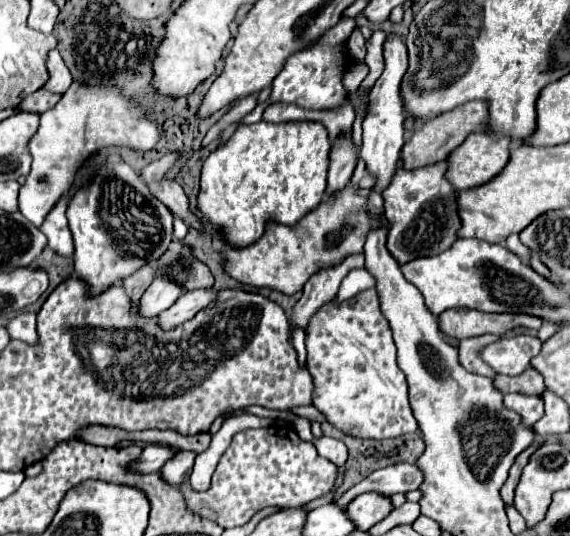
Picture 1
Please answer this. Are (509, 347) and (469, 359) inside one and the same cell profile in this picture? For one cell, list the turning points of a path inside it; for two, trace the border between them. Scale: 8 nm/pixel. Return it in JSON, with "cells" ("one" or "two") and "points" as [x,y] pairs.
{"cells":"two","points":[[497,373],[479,357],[479,351],[488,344],[497,342],[499,337]]}

